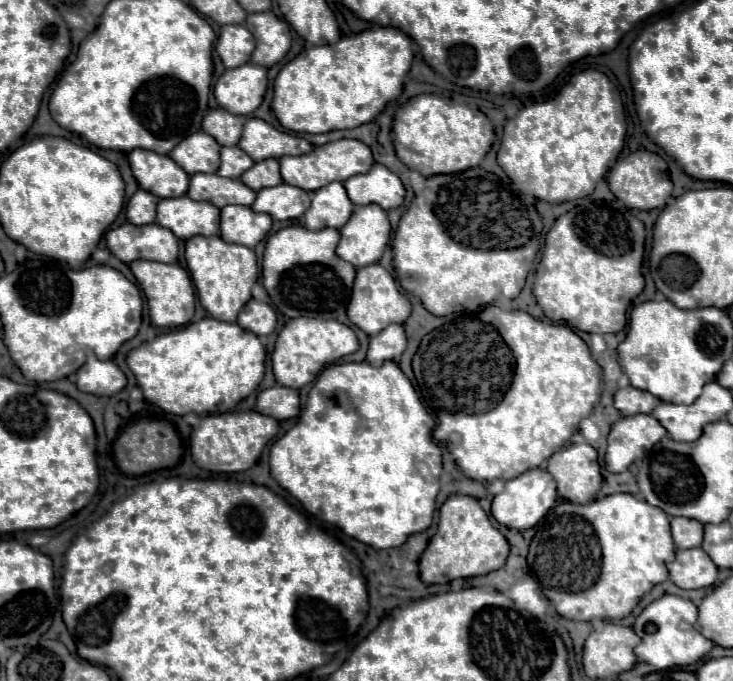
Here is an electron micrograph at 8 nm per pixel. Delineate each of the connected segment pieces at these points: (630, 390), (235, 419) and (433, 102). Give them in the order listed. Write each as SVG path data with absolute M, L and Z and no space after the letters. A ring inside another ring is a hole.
M625 387L615 393L615 409L627 417L627 415L637 415L637 413L651 413L659 405L659 399L653 397L647 391L635 389L635 387Z
M233 411L221 415L205 415L199 427L191 433L191 455L197 467L213 473L237 473L251 469L265 445L277 435L277 421L269 415L259 415L255 411Z
M417 95L399 107L393 119L393 145L397 157L425 177L455 173L477 167L495 139L493 125L483 113L473 113L467 105L453 103L437 95Z

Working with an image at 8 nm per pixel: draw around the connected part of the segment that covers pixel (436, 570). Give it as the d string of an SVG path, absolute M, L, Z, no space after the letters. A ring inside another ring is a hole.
M451 495L439 509L439 527L421 555L421 579L425 583L449 583L459 577L487 575L501 569L509 555L507 539L495 529L475 497Z

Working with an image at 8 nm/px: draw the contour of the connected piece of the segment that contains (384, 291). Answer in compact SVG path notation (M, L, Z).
M373 263L373 265L361 267L357 271L347 315L349 315L351 323L355 323L361 331L365 331L367 335L377 335L379 331L383 331L383 327L387 327L391 323L405 323L407 317L411 315L411 303L397 289L391 273L385 267L381 267L379 263Z

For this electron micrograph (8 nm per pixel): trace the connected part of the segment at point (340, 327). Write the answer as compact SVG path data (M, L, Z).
M297 317L297 319L291 319L277 337L275 351L271 355L273 373L279 385L301 389L317 379L323 365L333 363L345 355L351 355L357 349L359 349L359 341L355 331L349 325L339 323L335 319Z

